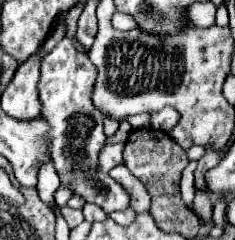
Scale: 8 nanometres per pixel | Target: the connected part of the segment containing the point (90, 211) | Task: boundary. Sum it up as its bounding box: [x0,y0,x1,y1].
[83,203,107,223]

